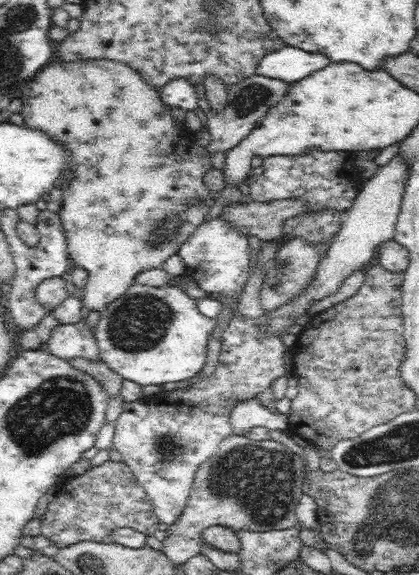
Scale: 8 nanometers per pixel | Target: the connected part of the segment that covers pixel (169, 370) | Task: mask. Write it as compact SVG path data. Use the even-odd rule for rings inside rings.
M135 282L102 311L94 332L100 360L122 376L122 379L132 380L142 386L150 384L163 386L168 382L196 378L203 371L208 352L208 337L213 334L216 325L217 320L201 314L197 308L197 300L188 296L180 286L172 286L170 283L162 286L146 286Z

